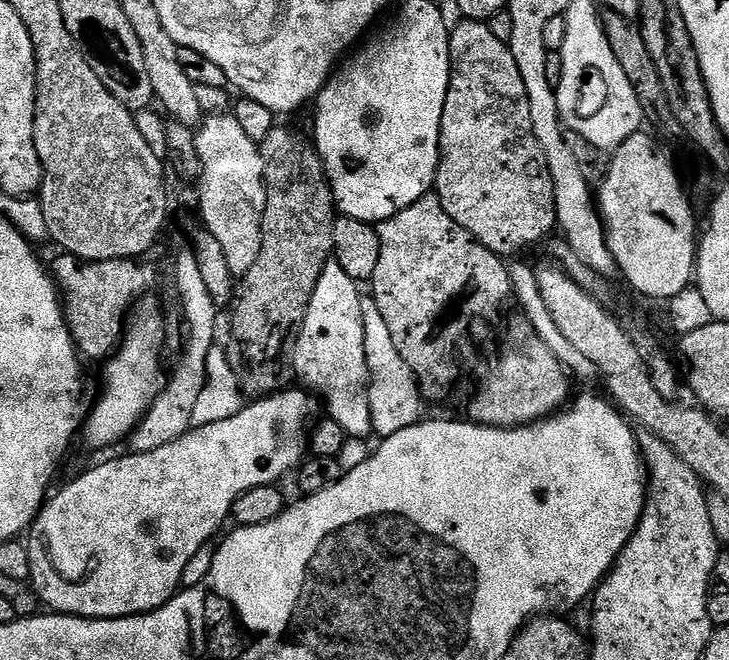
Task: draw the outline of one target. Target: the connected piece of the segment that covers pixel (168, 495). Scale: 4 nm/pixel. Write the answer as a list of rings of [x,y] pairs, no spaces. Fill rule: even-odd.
[[[295,386],[289,392],[277,390],[263,398],[253,399],[245,403],[244,409],[234,418],[226,418],[226,422],[214,422],[210,426],[192,428],[184,436],[162,446],[161,449],[152,450],[149,453],[131,453],[120,456],[117,460],[108,460],[97,468],[81,474],[77,480],[72,480],[56,497],[51,499],[41,508],[36,519],[32,521],[31,528],[26,533],[26,547],[30,558],[30,587],[36,593],[36,599],[45,609],[56,614],[66,616],[83,616],[85,620],[117,620],[123,616],[140,616],[143,612],[152,612],[155,608],[161,608],[168,600],[176,595],[181,587],[180,579],[182,570],[186,570],[186,562],[198,554],[200,548],[209,543],[208,539],[223,526],[224,520],[229,519],[232,506],[236,499],[246,490],[254,490],[258,486],[276,484],[280,479],[293,470],[299,469],[306,453],[310,448],[310,427],[308,423],[315,421],[317,397],[311,391],[303,387]]]

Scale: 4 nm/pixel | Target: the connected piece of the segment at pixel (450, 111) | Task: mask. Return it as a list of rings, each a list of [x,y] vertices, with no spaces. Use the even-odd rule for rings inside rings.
[[[461,19],[456,27],[451,29],[448,37],[450,46],[450,62],[452,63],[452,82],[448,86],[446,102],[442,110],[442,122],[440,123],[440,150],[438,153],[438,163],[436,165],[436,183],[434,185],[434,195],[440,200],[440,205],[482,246],[486,246],[497,256],[509,258],[515,252],[520,252],[523,248],[528,248],[531,244],[536,244],[539,240],[544,240],[551,234],[552,228],[557,227],[556,222],[556,199],[554,198],[554,182],[548,173],[548,165],[544,162],[544,151],[540,149],[540,143],[536,140],[536,135],[532,133],[532,123],[530,122],[530,102],[526,94],[526,86],[522,82],[522,74],[518,74],[518,66],[514,62],[514,54],[508,49],[505,41],[494,38],[490,34],[487,23],[478,20]]]

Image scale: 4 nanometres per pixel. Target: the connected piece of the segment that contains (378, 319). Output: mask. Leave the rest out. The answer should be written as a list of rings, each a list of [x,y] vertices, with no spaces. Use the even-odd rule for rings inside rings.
[[[370,298],[361,299],[360,316],[364,330],[365,362],[368,367],[367,387],[372,431],[380,438],[393,436],[398,434],[398,430],[406,430],[421,423],[420,385],[410,366],[406,366],[398,350],[394,350],[394,340],[390,338],[390,330],[387,329],[386,322],[382,322],[382,314],[378,314],[378,308]]]

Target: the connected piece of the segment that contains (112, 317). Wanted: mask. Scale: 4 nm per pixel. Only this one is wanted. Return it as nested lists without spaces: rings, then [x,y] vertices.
[[[60,254],[50,264],[50,275],[62,301],[64,323],[68,326],[79,355],[85,361],[103,361],[113,351],[121,335],[126,313],[133,307],[132,300],[139,301],[143,292],[148,292],[155,286],[155,270],[148,264],[140,263],[144,262],[135,259],[79,260],[76,256]]]

